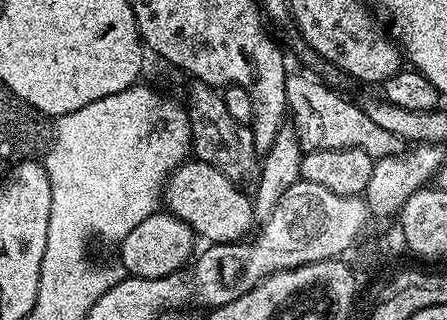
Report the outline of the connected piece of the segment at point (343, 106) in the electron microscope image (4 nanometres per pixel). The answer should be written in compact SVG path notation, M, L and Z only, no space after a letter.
M286 74L287 115L302 152L319 149L363 149L373 160L388 155L397 155L403 150L403 141L395 133L387 133L371 117L367 117L364 106L352 103L341 95L336 95L325 83L312 79L309 75Z

